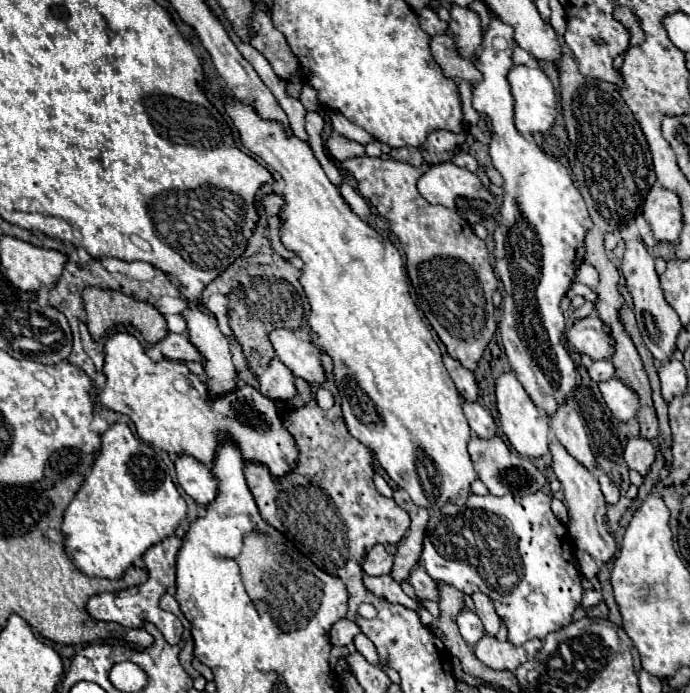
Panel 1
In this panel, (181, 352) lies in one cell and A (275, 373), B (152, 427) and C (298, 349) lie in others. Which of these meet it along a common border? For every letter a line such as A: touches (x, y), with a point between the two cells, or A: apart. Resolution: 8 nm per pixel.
A: apart
B: touches (174, 360)
C: apart

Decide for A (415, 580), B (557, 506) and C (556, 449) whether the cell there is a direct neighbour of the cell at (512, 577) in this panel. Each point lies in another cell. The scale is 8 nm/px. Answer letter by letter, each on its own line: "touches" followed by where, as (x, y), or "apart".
A: touches (427, 573)
B: touches (554, 514)
C: touches (571, 536)

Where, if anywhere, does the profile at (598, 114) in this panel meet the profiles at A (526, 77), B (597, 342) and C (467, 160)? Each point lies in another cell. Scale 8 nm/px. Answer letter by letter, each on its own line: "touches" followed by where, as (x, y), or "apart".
A: touches (557, 104)
B: touches (608, 331)
C: apart

